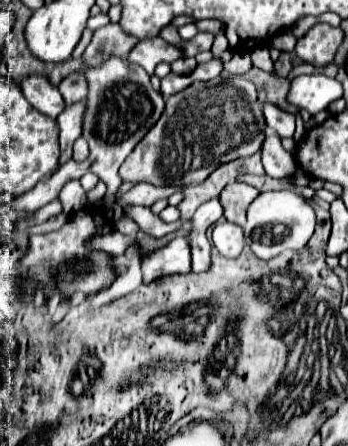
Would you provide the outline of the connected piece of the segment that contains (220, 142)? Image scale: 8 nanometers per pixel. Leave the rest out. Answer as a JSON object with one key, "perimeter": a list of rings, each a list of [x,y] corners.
{"perimeter":[[[213,78],[195,82],[167,98],[167,108],[155,128],[135,146],[119,168],[123,182],[173,186],[183,190],[203,182],[219,164],[255,154],[265,140],[265,118],[257,104],[257,92],[247,78]]]}

